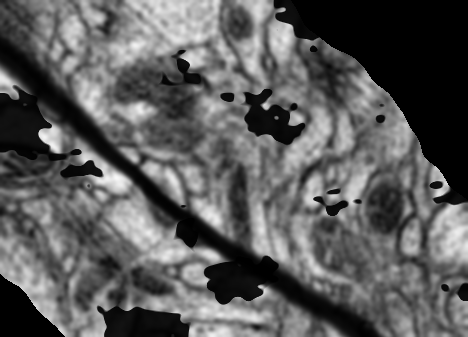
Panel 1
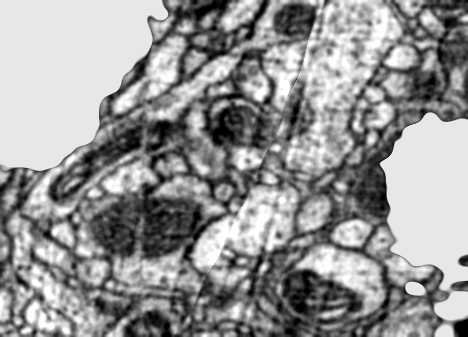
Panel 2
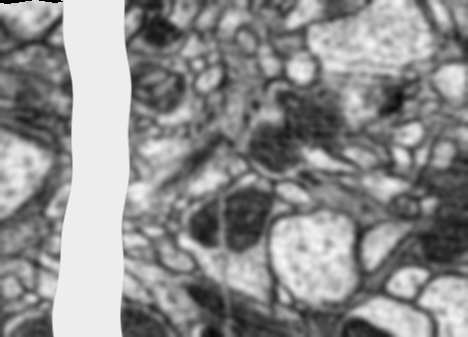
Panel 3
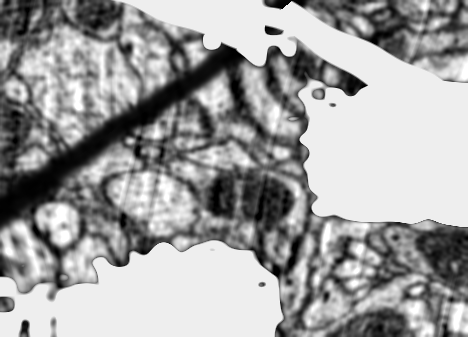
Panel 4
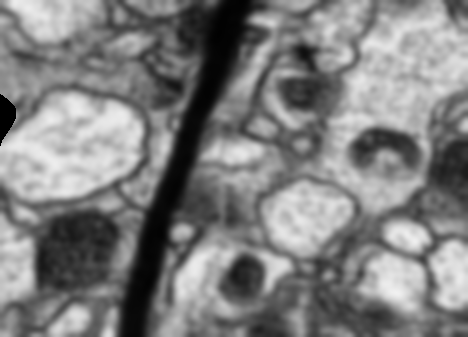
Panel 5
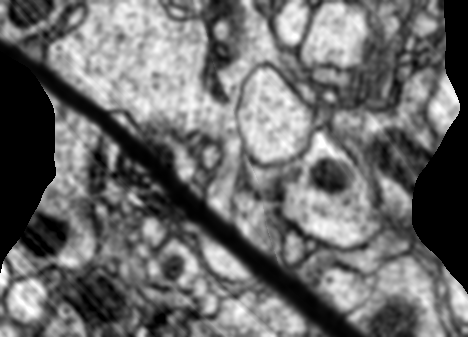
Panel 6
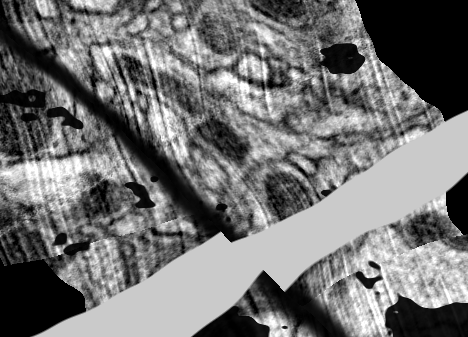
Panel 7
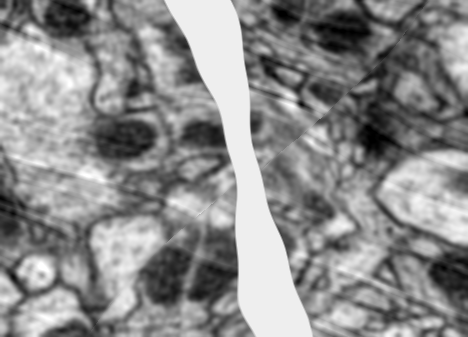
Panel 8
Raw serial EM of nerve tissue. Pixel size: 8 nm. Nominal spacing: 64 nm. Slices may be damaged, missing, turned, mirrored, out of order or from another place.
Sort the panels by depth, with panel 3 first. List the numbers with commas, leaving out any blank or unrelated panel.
3, 1, 2, 7, 8, 4, 5, 6

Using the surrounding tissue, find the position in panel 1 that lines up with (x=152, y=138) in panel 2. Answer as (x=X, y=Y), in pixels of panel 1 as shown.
(x=222, y=163)

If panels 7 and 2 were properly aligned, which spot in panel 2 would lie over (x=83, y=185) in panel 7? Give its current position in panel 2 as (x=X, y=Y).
(x=136, y=334)

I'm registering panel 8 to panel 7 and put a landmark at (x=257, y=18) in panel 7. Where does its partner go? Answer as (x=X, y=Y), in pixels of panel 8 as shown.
(x=328, y=56)

